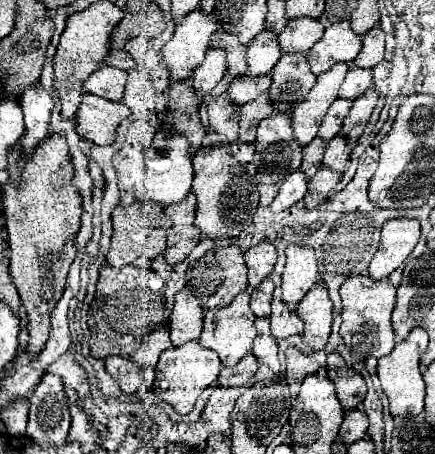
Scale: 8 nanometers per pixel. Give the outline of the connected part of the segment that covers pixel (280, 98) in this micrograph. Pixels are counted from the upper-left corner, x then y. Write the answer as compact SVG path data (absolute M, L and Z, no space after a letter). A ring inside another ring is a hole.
M284 54L272 68L272 86L268 90L274 110L290 114L296 108L296 104L300 104L308 96L314 84L316 76L308 66L306 54Z

